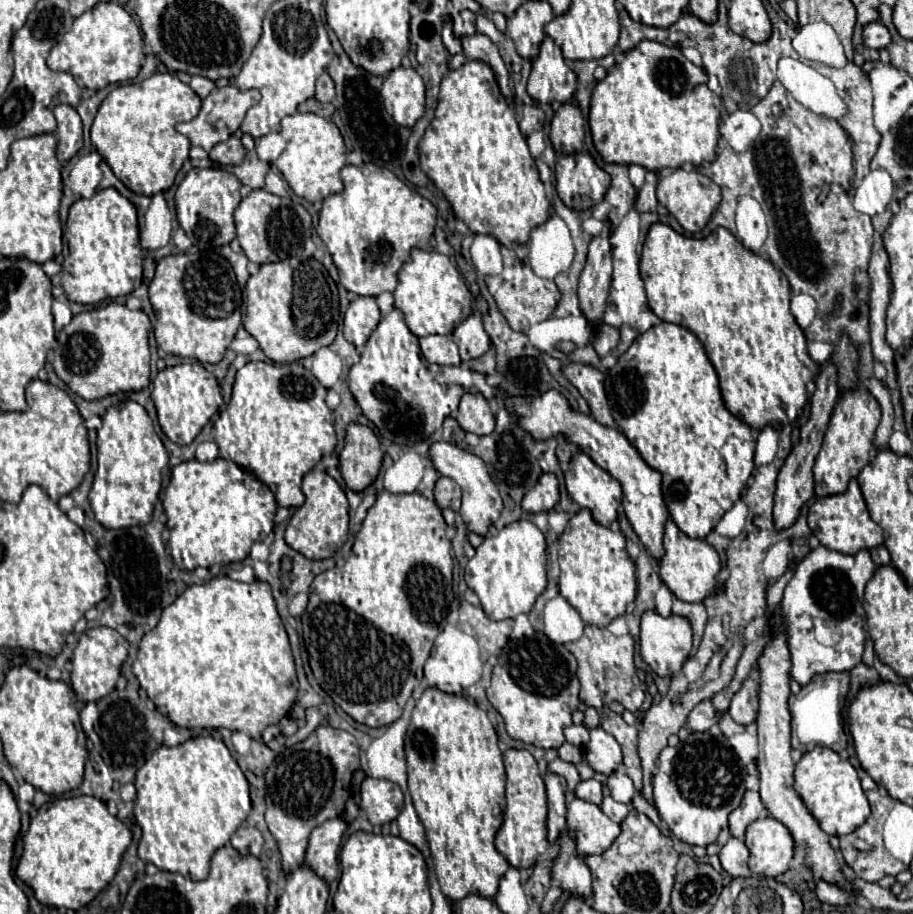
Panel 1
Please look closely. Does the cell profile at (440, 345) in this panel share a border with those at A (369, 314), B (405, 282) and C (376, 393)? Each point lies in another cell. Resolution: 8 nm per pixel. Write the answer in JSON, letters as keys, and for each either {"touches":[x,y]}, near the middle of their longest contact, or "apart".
{"A":"apart","B":{"touches":[434,334]},"C":{"touches":[433,362]}}

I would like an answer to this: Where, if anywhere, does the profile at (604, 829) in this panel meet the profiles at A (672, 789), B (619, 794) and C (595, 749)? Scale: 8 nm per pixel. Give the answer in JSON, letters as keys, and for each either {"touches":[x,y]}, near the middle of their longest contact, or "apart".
{"A":"apart","B":"apart","C":"apart"}

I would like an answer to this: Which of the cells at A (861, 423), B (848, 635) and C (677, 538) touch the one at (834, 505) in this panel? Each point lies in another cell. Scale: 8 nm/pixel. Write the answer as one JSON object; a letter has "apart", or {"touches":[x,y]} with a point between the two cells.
{"A":{"touches":[841,492]},"B":{"touches":[843,552]},"C":"apart"}

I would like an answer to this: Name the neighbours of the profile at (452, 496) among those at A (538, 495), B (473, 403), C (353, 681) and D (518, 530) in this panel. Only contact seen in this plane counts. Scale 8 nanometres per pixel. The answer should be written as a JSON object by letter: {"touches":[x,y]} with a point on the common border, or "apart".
{"A":"apart","B":"apart","C":{"touches":[437,504]},"D":"apart"}

